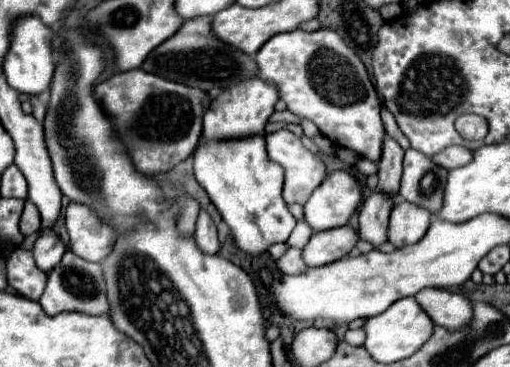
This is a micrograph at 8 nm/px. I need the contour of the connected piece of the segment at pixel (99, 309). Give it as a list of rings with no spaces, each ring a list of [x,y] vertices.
[[[68,249],[62,261],[48,273],[48,285],[40,297],[40,305],[48,315],[62,311],[80,311],[88,315],[108,313],[108,289],[104,285],[104,271],[100,269],[100,263],[84,261]]]

